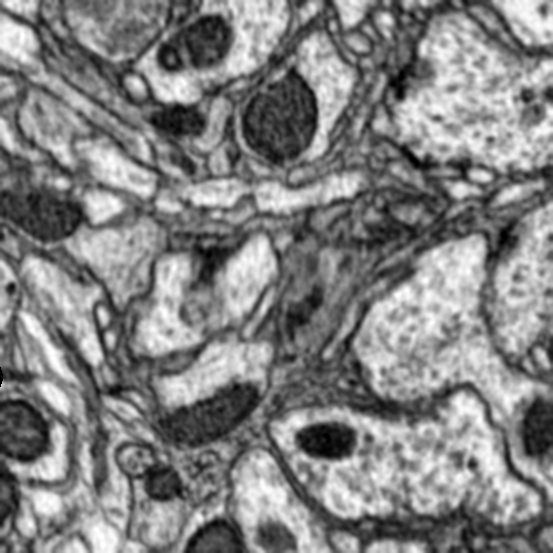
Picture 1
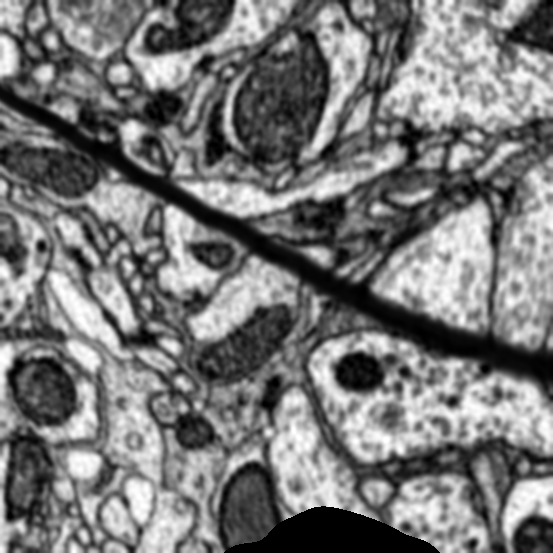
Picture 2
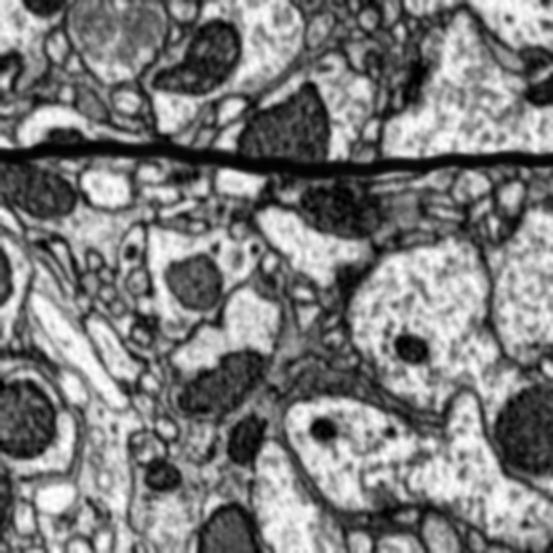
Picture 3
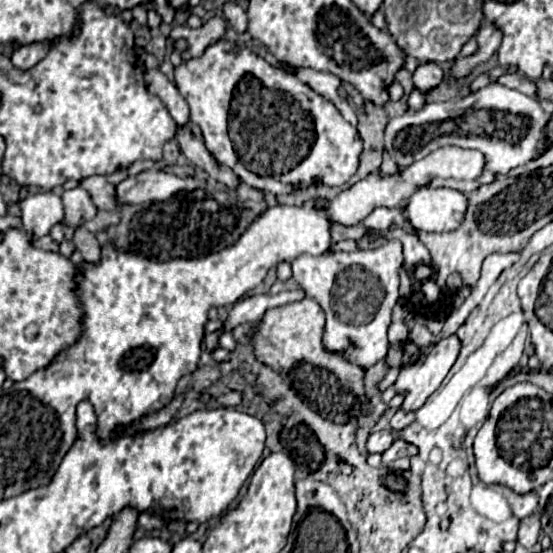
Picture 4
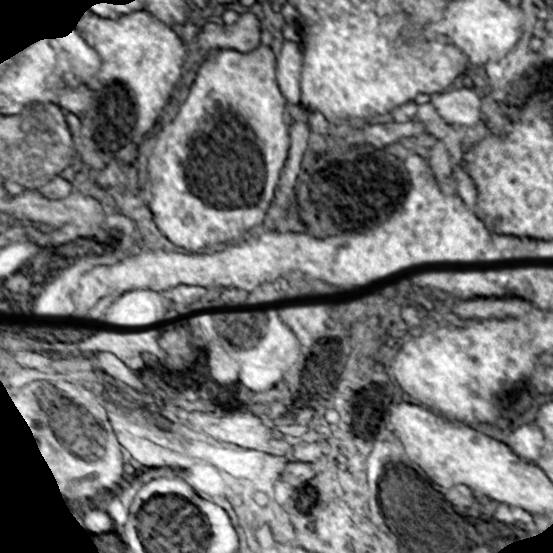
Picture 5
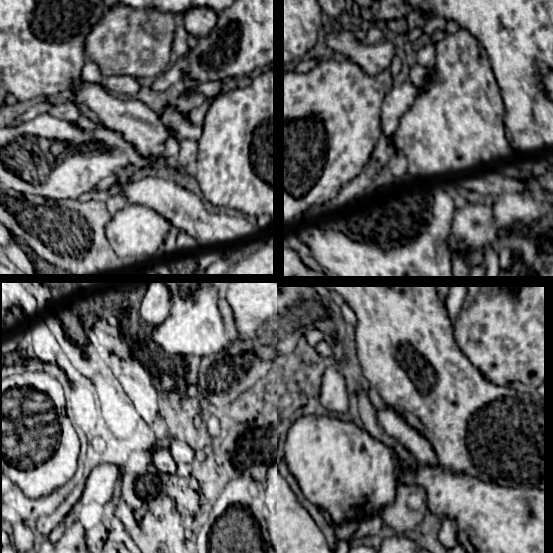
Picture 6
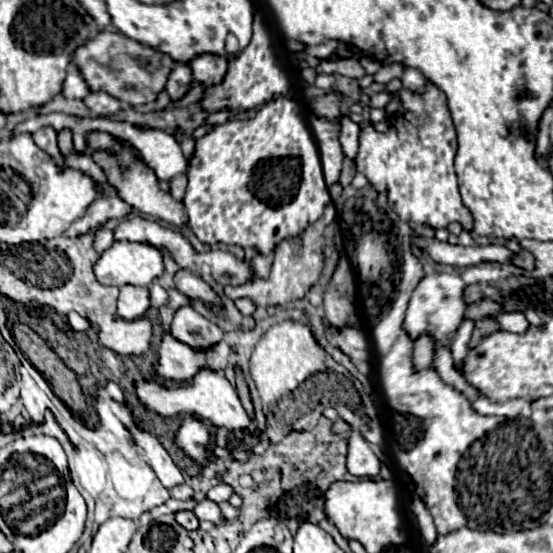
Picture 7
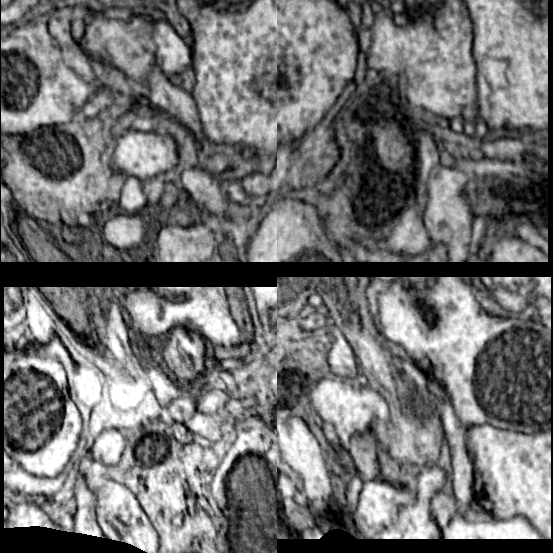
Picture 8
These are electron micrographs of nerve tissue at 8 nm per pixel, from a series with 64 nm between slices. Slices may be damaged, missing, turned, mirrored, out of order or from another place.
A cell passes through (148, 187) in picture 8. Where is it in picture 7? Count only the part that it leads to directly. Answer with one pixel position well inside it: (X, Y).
(158, 294)

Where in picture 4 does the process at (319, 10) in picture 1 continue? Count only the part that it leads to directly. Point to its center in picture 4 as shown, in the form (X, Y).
(233, 15)

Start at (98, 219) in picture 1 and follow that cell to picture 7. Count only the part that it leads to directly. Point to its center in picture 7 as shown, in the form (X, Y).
(127, 264)

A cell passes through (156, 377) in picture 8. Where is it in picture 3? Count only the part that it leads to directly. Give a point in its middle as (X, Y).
(119, 364)

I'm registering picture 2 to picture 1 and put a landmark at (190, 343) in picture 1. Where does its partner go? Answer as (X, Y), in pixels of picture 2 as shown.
(209, 278)

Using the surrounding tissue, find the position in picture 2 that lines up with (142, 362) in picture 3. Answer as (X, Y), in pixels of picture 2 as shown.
(165, 330)

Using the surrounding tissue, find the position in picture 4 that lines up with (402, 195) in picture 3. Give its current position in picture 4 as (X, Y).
(149, 214)

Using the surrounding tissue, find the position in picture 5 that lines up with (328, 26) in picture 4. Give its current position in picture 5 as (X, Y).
(118, 96)

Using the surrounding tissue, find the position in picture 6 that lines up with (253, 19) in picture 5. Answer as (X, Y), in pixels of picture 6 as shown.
(391, 46)

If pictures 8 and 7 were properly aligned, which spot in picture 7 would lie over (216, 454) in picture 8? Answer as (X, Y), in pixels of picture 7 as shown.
(229, 545)

